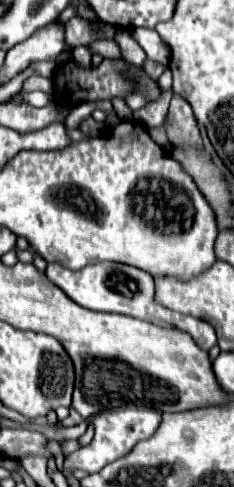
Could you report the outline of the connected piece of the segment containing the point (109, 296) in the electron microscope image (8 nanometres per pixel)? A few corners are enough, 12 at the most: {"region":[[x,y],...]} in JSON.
{"region":[[58,263],[46,277],[86,309],[192,335],[210,351],[206,321],[154,301],[150,273],[120,263],[70,271]]}

